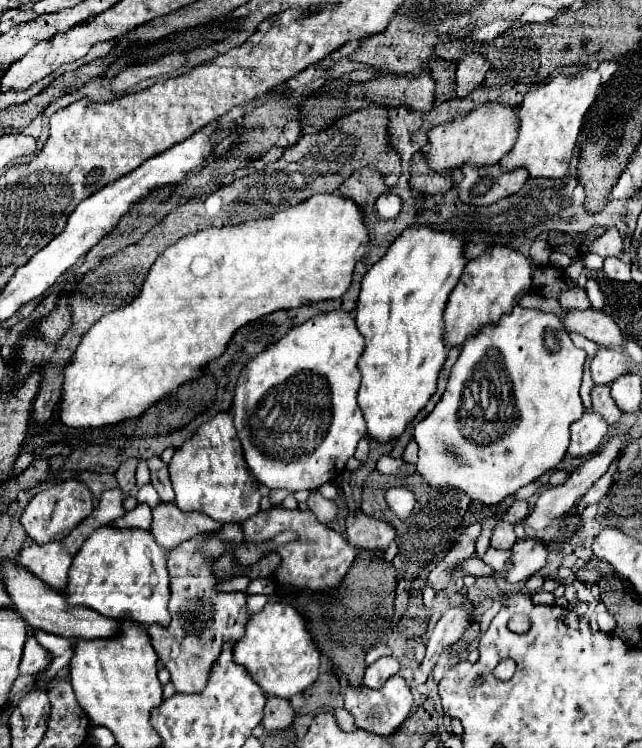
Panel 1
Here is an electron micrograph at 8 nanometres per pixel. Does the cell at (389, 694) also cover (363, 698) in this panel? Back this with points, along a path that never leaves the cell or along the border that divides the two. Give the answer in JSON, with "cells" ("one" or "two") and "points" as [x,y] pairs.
{"cells":"one","points":[[389,698]]}

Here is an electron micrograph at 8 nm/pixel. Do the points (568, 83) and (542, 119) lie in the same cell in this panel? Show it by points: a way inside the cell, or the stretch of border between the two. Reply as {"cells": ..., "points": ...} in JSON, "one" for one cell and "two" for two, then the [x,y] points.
{"cells":"one","points":[[547,125]]}

